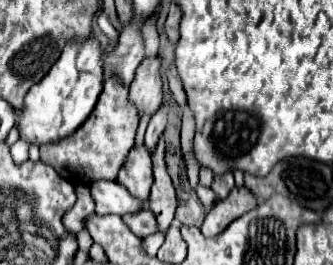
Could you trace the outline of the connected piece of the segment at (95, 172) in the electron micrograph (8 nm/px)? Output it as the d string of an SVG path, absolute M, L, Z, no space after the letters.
M114 77L104 81L104 89L100 99L86 119L86 123L72 133L70 137L62 139L56 145L46 145L40 149L42 163L52 165L60 177L78 185L78 183L92 183L100 179L116 181L118 171L122 169L122 161L134 147L134 133L138 127L138 115L128 101L128 89L122 87Z

